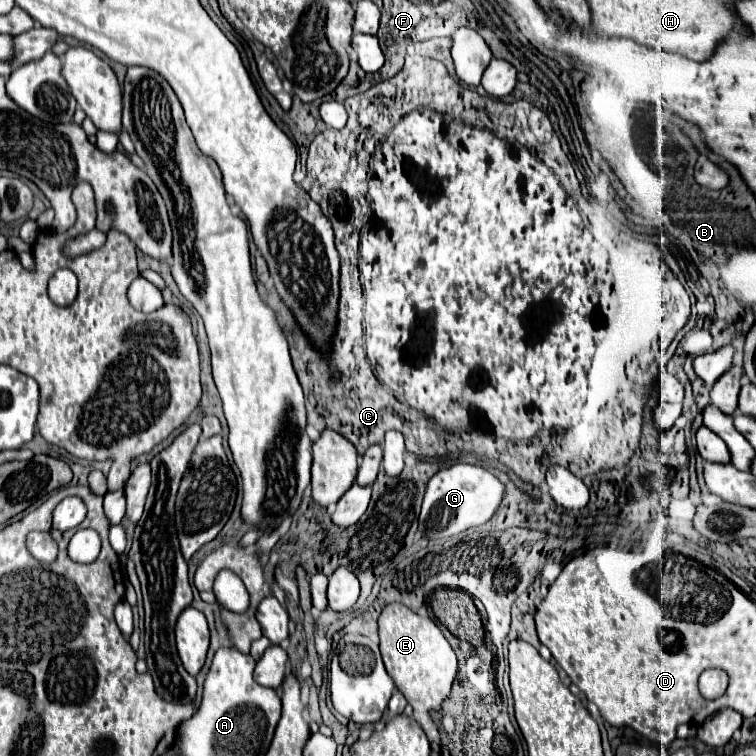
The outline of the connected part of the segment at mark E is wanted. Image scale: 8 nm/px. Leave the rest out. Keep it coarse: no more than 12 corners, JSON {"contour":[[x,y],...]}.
{"contour":[[404,604],[378,620],[390,678],[432,750],[430,718],[458,660],[442,630]]}

